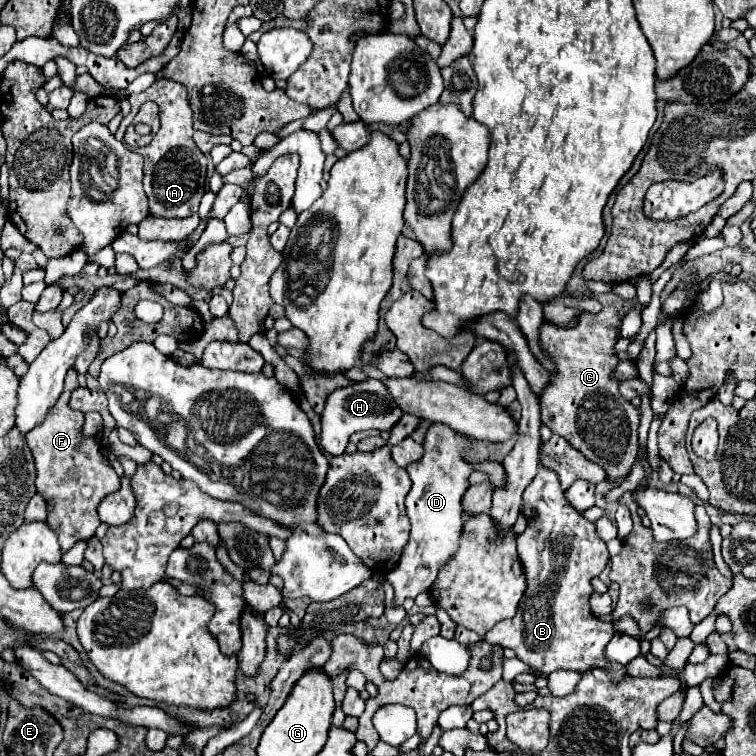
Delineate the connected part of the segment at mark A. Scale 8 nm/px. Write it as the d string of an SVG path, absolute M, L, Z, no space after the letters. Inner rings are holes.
M160 79L152 83L146 91L130 95L128 97L132 111L128 117L122 119L120 127L116 131L116 139L124 142L126 127L136 117L138 109L146 101L154 101L160 107L160 129L154 135L154 139L146 147L138 147L138 151L144 157L144 191L150 203L150 213L156 217L190 217L198 211L200 199L204 195L204 183L206 183L206 157L198 151L198 147L192 141L192 109L188 105L188 93L186 87Z

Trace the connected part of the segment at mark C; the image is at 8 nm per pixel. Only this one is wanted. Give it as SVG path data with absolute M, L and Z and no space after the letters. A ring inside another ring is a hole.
M604 307L596 315L582 313L578 325L572 329L554 325L540 327L540 341L558 367L558 373L550 375L550 385L540 397L542 423L550 427L552 433L564 437L588 461L600 465L608 481L626 477L638 451L638 407L622 399L618 381L612 379L612 371L618 365L614 357L618 325L616 309Z

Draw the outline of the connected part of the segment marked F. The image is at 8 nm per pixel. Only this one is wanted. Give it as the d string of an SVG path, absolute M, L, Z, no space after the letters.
M72 367L66 377L66 387L48 413L46 421L26 435L26 445L32 451L36 465L36 491L44 497L48 515L46 523L56 531L62 553L72 549L78 541L86 541L94 535L100 525L96 507L104 495L110 495L120 489L120 479L112 465L104 463L102 445L98 437L84 437L84 413L72 411L68 407L72 391L78 389L78 371Z

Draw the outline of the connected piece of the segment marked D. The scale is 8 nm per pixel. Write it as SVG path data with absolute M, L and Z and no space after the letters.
M434 423L424 441L424 457L406 469L412 479L412 489L406 497L406 511L412 521L412 531L400 563L386 573L386 579L394 587L394 607L402 607L406 599L414 599L416 595L428 591L436 581L438 569L458 549L458 539L464 525L460 501L468 489L468 475L472 473L470 463L462 457L462 451L468 447L468 437L452 431L448 425Z

